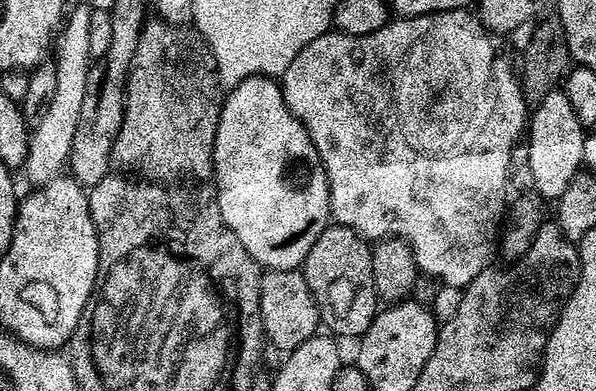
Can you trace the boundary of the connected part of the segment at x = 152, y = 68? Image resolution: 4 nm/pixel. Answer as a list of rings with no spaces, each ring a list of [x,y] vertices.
[[[148,19],[143,22],[143,30],[141,31],[141,39],[137,45],[137,55],[133,57],[133,63],[129,67],[129,75],[127,76],[127,98],[125,99],[125,115],[123,116],[123,122],[121,123],[121,131],[117,131],[117,139],[113,143],[113,151],[111,152],[111,164],[112,166],[119,167],[121,165],[123,168],[129,171],[135,171],[140,178],[154,181],[157,183],[171,183],[173,179],[205,179],[207,180],[214,174],[214,165],[213,165],[213,147],[215,146],[215,140],[217,139],[217,125],[221,119],[221,111],[223,110],[223,98],[225,96],[225,86],[222,81],[219,79],[219,68],[215,62],[215,56],[211,48],[207,46],[206,41],[199,36],[198,32],[192,31],[187,27],[180,27],[178,25],[173,25],[167,21],[160,19]]]

